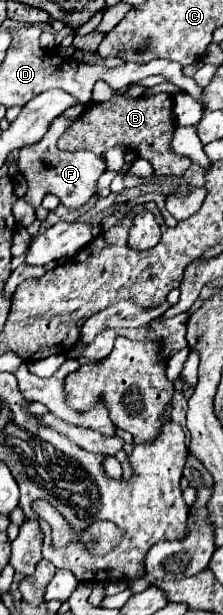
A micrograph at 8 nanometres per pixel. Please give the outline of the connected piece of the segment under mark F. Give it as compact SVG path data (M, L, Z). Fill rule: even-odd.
M56 118L46 136L38 144L30 144L20 150L20 170L28 182L28 192L24 194L24 200L38 208L42 204L42 198L46 192L52 192L60 198L60 202L68 208L80 208L84 202L88 202L90 196L94 196L94 186L100 174L106 170L104 158L98 158L88 152L62 152L56 148L58 138L64 134L64 130L70 126L72 120L68 118Z

